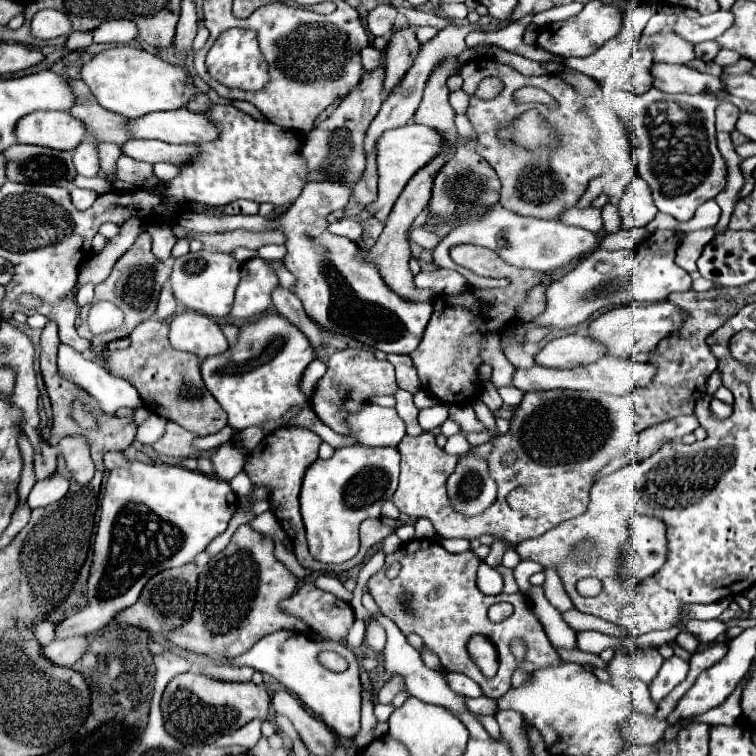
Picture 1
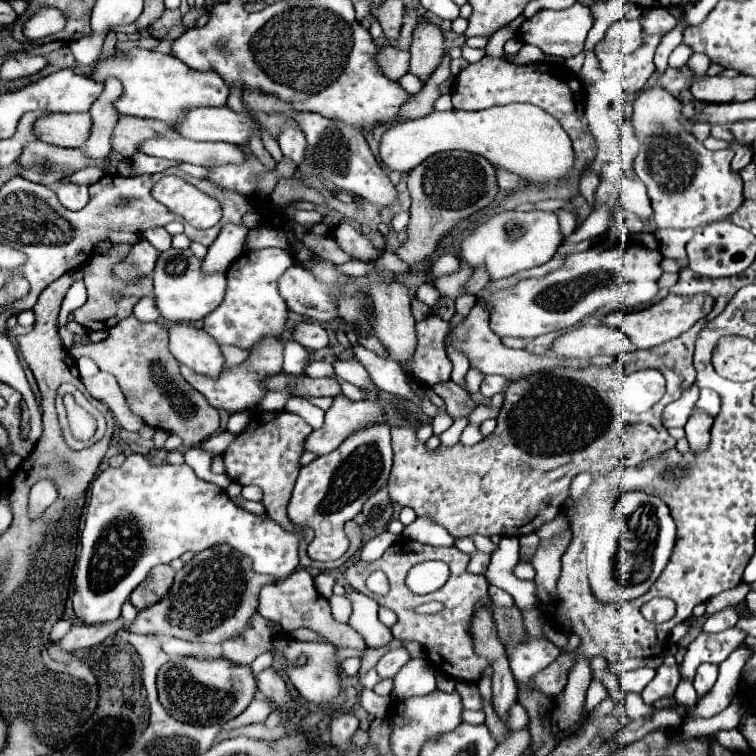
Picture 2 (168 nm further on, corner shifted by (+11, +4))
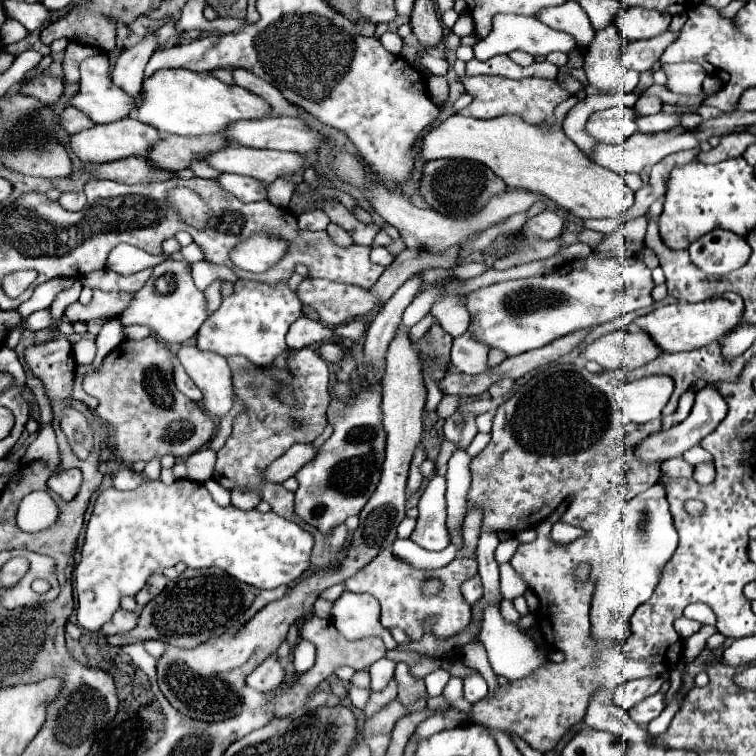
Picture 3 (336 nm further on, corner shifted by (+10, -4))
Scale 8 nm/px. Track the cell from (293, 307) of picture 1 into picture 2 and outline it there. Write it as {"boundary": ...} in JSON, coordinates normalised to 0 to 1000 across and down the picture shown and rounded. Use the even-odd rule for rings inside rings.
{"boundary":[[[397,426],[389,434],[389,450],[397,452],[407,463],[423,463],[423,460],[434,458],[431,437],[415,426]]]}

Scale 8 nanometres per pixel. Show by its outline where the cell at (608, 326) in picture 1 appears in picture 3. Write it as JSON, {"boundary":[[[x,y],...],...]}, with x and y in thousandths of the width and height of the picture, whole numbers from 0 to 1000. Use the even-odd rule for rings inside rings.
{"boundary":[[[964,389],[964,394],[948,392],[922,402],[893,399],[885,405],[874,405],[858,413],[856,418],[840,421],[840,429],[861,444],[861,450],[872,458],[874,466],[901,466],[901,463],[919,463],[940,450],[948,450],[951,444],[959,444],[975,431],[980,413],[983,413],[983,397],[975,389]]]}

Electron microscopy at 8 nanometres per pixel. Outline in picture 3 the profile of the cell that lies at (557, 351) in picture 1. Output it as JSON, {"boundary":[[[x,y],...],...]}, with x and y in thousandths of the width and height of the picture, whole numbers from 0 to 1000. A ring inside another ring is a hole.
{"boundary":[[[829,434],[790,447],[769,466],[769,474],[787,476],[800,489],[837,489],[853,484],[872,468],[874,463],[869,463],[866,452],[856,442],[851,442],[851,437]]]}

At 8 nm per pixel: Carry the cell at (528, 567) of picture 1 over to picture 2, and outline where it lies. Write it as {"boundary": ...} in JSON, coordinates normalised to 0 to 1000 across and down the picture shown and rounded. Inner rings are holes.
{"boundary":[[[709,705],[688,709],[688,733],[694,742],[701,742],[709,730],[709,725],[714,717]]]}

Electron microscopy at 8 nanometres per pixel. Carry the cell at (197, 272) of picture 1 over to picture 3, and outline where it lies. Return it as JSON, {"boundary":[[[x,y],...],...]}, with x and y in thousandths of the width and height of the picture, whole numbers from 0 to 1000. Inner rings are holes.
{"boundary":[[[216,344],[202,354],[200,368],[194,376],[179,389],[176,399],[160,415],[160,429],[163,431],[176,431],[176,429],[194,429],[202,434],[205,444],[213,447],[221,455],[242,455],[245,450],[255,447],[266,429],[274,423],[274,397],[266,384],[258,381],[250,349],[242,344]]]}

